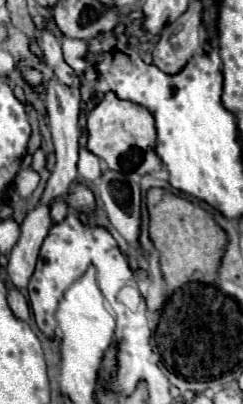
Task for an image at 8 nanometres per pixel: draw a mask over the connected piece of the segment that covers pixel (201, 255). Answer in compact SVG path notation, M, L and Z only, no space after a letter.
M151 188L147 192L147 208L151 216L149 236L161 254L161 272L165 276L167 296L171 296L187 282L213 284L217 280L217 272L227 246L227 234L215 222L215 218L205 208L161 188Z

